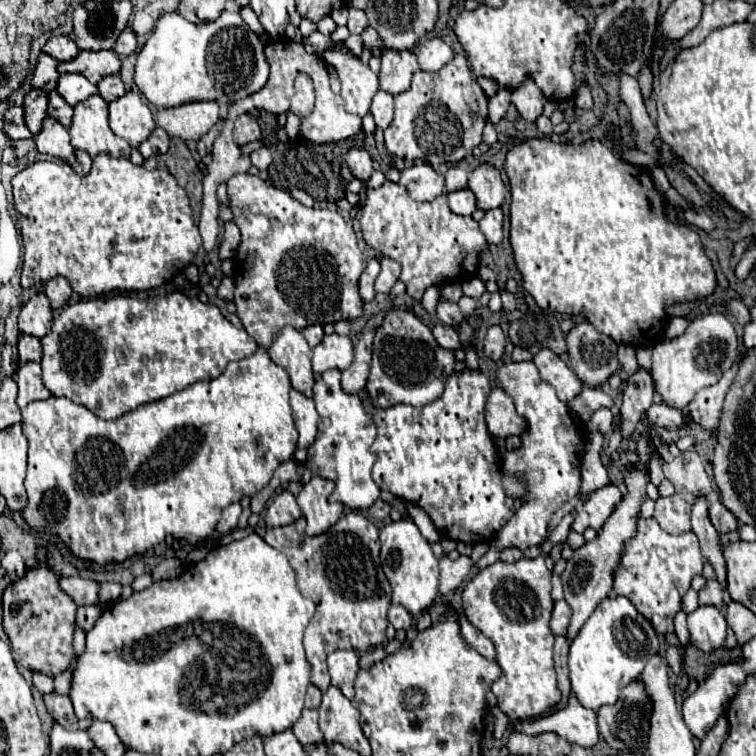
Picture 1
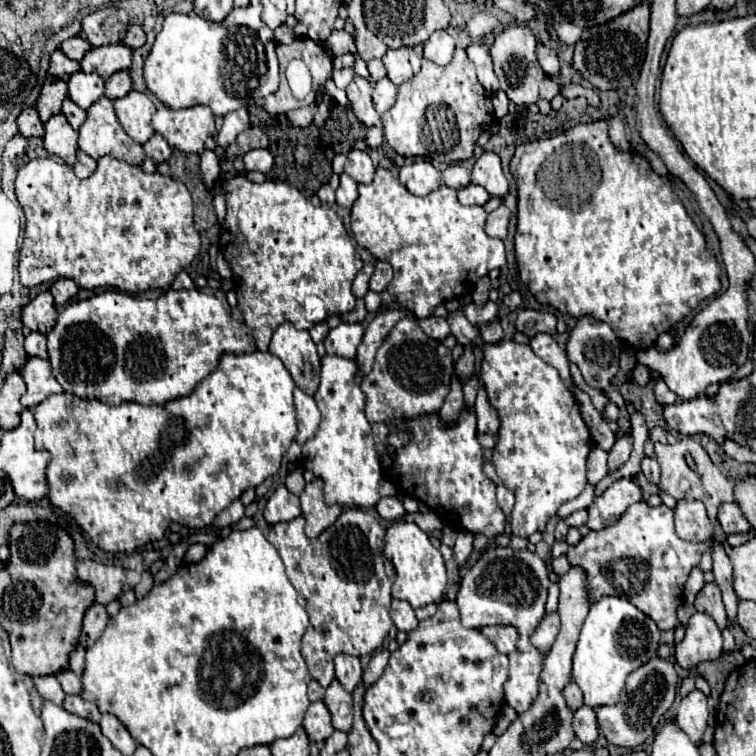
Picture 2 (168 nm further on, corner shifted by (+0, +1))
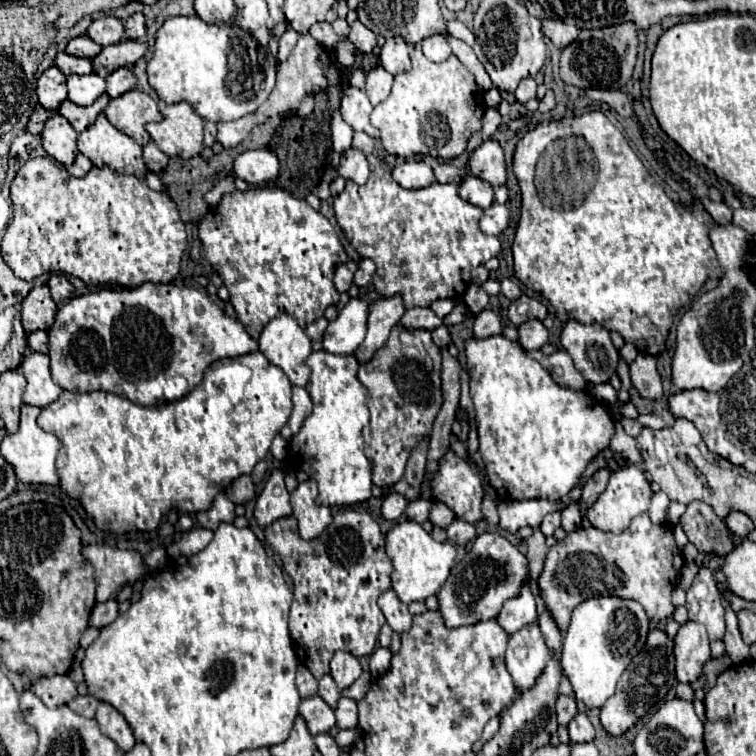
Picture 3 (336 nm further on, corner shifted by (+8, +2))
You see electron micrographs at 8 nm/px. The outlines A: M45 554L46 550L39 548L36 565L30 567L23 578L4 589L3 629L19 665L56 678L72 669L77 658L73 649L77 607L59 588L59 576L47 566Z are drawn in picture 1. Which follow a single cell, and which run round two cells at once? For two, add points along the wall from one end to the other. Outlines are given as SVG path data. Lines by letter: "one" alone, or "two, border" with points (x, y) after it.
A: one

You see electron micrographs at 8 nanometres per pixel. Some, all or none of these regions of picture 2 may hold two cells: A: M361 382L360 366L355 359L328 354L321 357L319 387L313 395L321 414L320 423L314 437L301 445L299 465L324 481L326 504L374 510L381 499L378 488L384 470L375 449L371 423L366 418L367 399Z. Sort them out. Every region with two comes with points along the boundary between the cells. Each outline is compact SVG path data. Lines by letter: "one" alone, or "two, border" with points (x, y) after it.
A: one

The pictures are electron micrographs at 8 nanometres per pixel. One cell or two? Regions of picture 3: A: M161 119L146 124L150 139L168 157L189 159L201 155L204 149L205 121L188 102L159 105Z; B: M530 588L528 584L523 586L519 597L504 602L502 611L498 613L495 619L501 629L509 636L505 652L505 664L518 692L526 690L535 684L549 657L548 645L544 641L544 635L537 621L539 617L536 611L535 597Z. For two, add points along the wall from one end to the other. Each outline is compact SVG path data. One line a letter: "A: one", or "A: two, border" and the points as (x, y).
A: one
B: two, border (537, 621), (531, 621), (509, 637)

